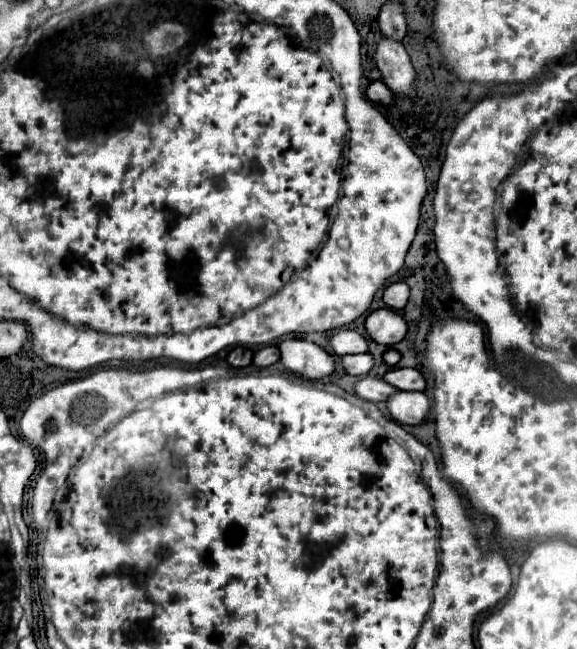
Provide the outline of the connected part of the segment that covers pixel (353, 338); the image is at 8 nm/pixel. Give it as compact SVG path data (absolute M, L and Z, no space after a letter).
M341 329L331 337L331 347L337 355L349 355L349 353L365 353L367 341L363 335L351 329Z

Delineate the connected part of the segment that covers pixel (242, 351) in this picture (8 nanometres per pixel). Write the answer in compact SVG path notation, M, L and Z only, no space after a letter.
M235 347L235 349L227 355L229 365L233 365L233 367L247 367L247 365L251 365L253 355L247 353L247 351L251 351L251 349L247 349L247 347Z

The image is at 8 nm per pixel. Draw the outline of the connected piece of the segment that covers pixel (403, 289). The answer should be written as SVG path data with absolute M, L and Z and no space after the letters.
M391 283L385 293L383 293L383 301L387 307L399 311L407 305L407 299L409 299L409 287L407 283Z

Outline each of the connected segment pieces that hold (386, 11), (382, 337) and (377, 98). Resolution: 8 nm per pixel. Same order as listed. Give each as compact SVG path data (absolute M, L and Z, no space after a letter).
M387 1L383 5L383 9L379 13L379 29L385 39L403 41L403 37L407 35L407 27L405 27L403 7L399 1Z
M385 307L369 313L369 317L365 319L365 329L375 343L391 347L405 337L407 323L399 313Z
M373 81L373 83L369 83L365 95L367 95L367 99L373 101L373 103L381 103L381 105L393 103L391 91L387 89L387 85L383 85L383 81Z

